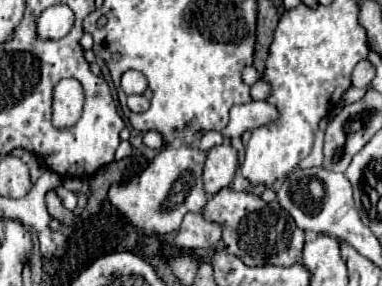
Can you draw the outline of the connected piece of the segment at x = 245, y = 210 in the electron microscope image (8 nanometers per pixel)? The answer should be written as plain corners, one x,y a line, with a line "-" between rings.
224,188
212,200
208,200
204,218
222,226
222,242
226,250
238,256
246,266
292,266
302,262
304,230
292,222
292,216
282,210
276,200
266,204
262,198
250,192
232,192
230,188

